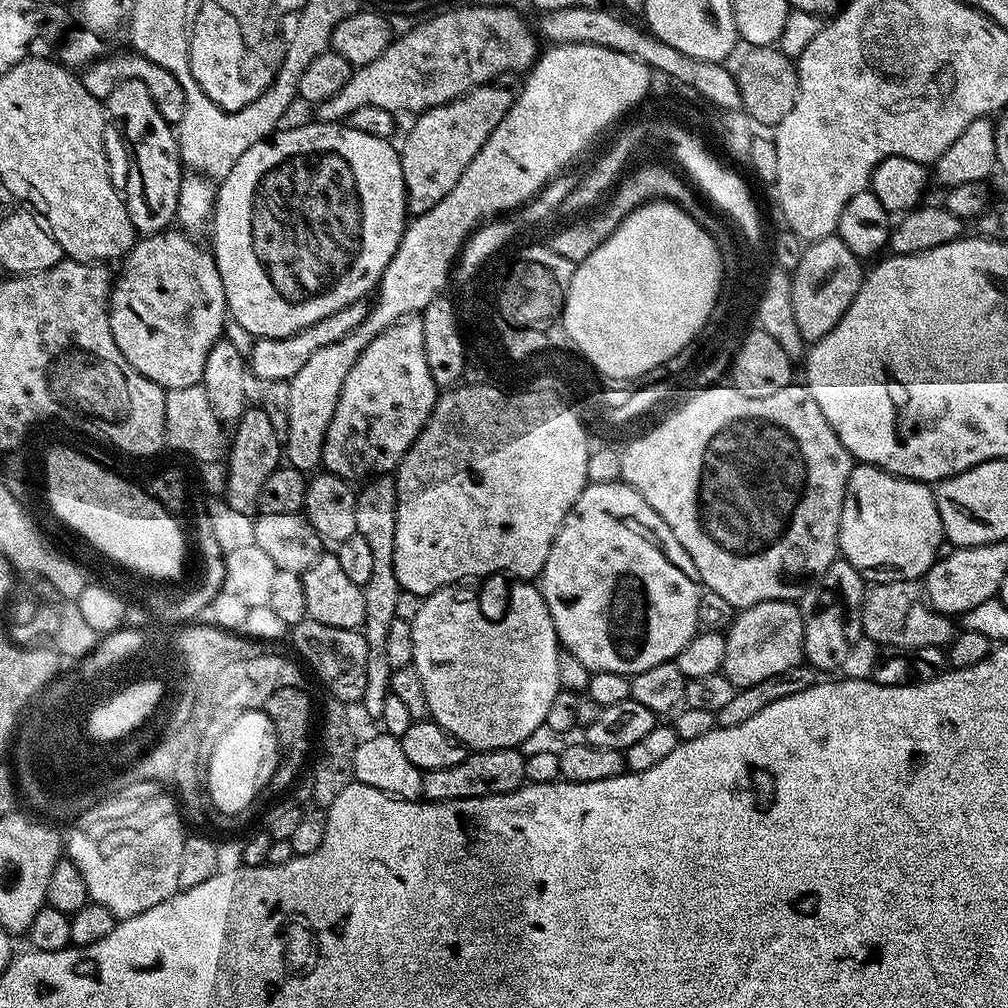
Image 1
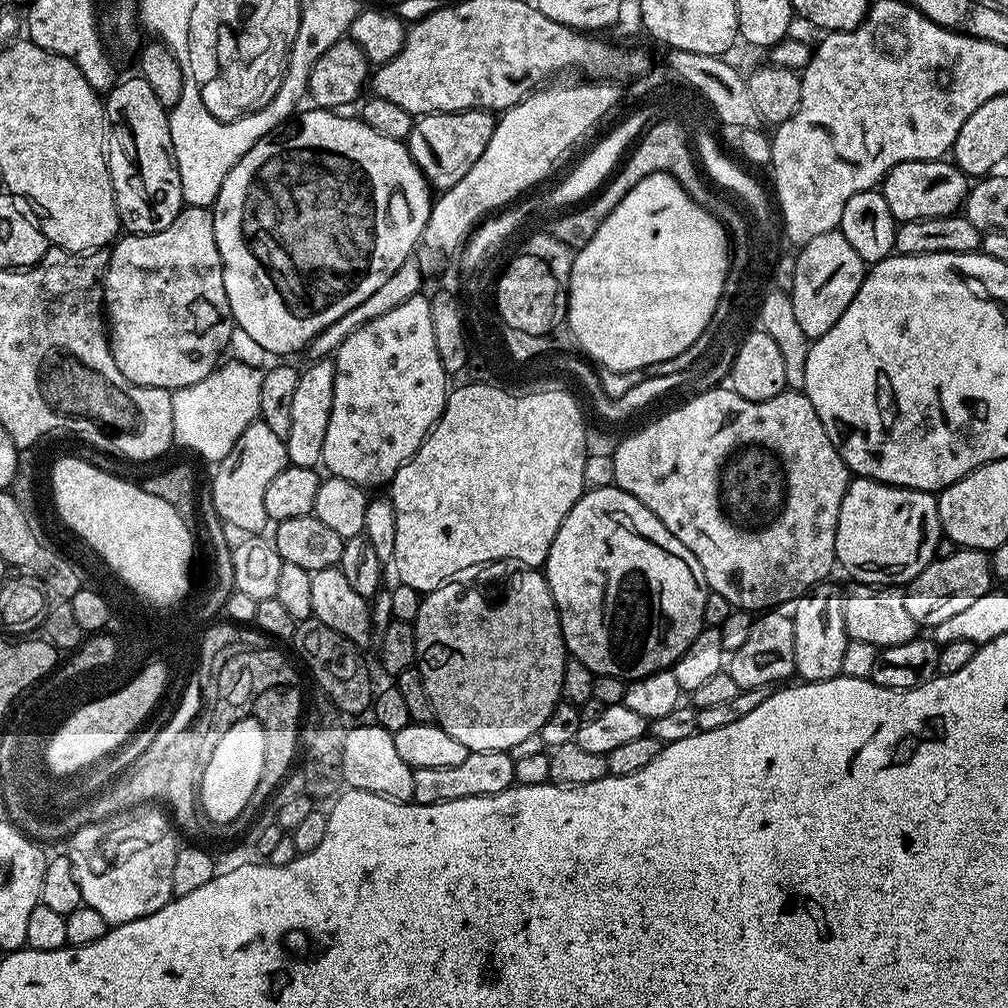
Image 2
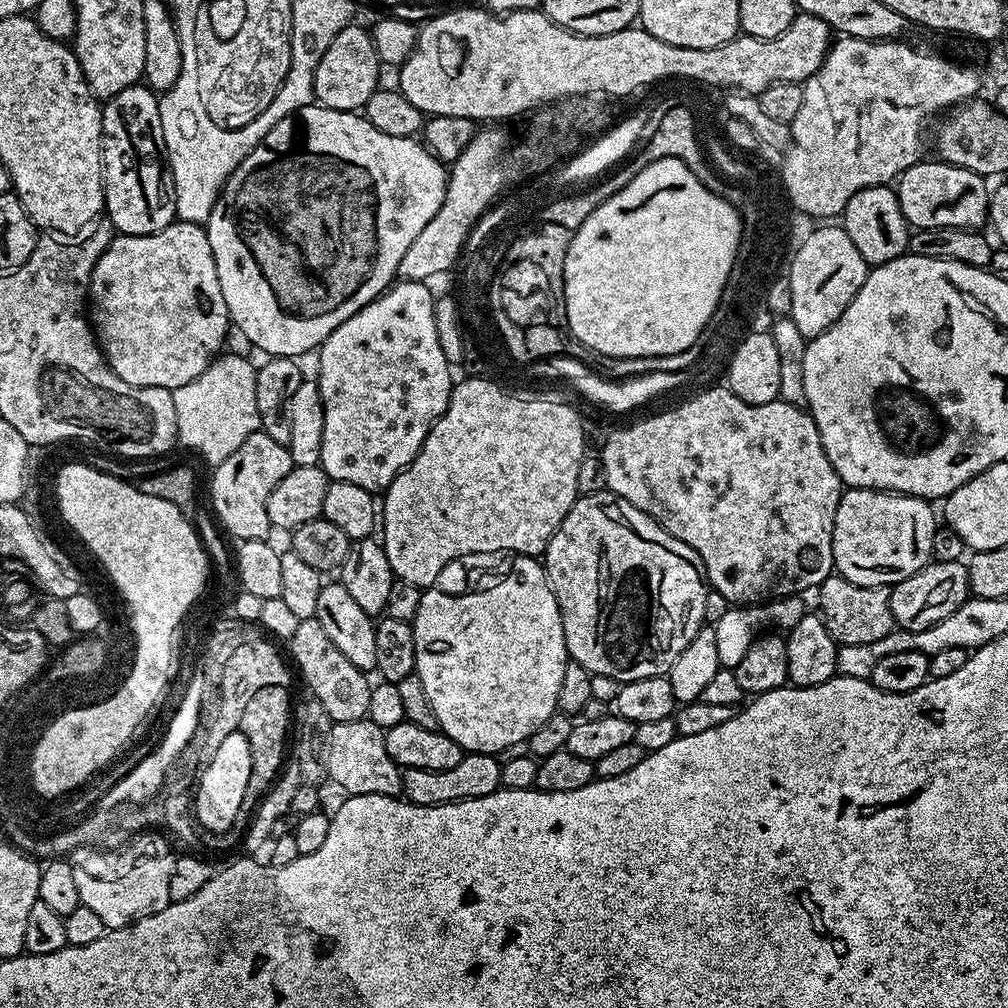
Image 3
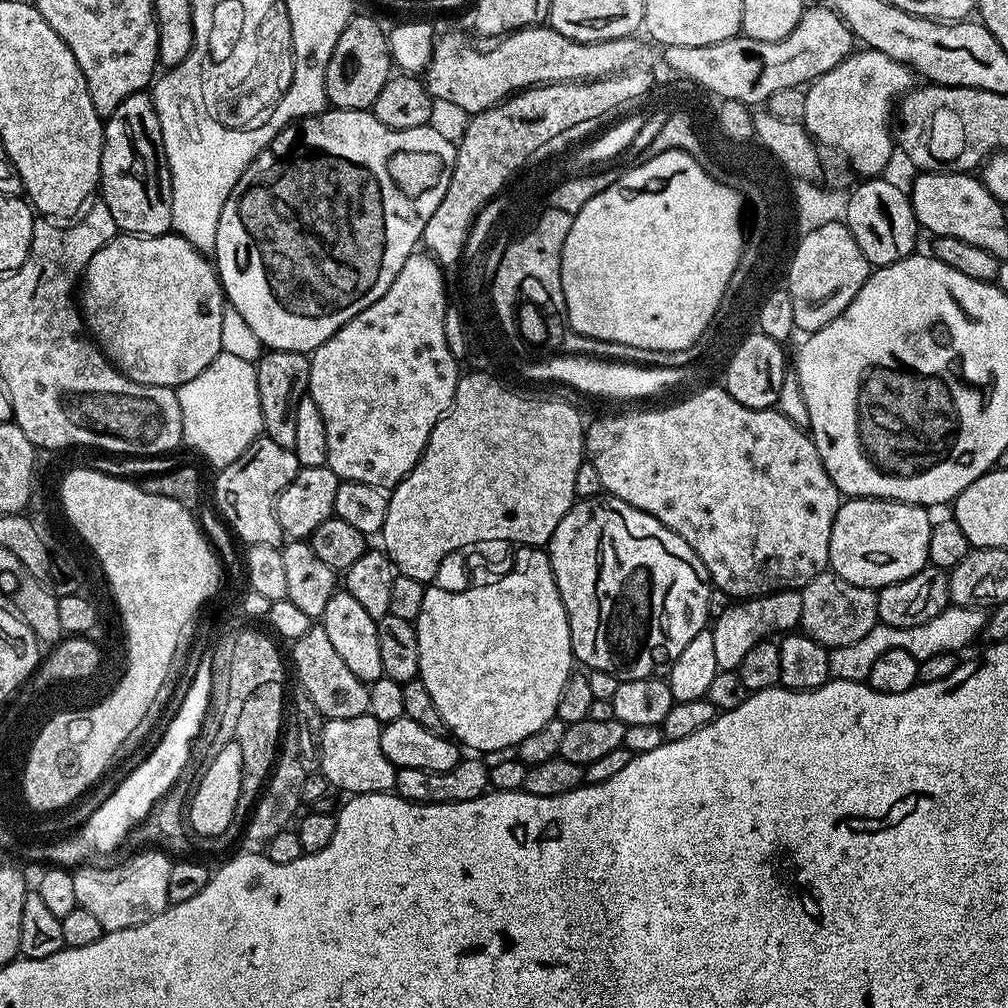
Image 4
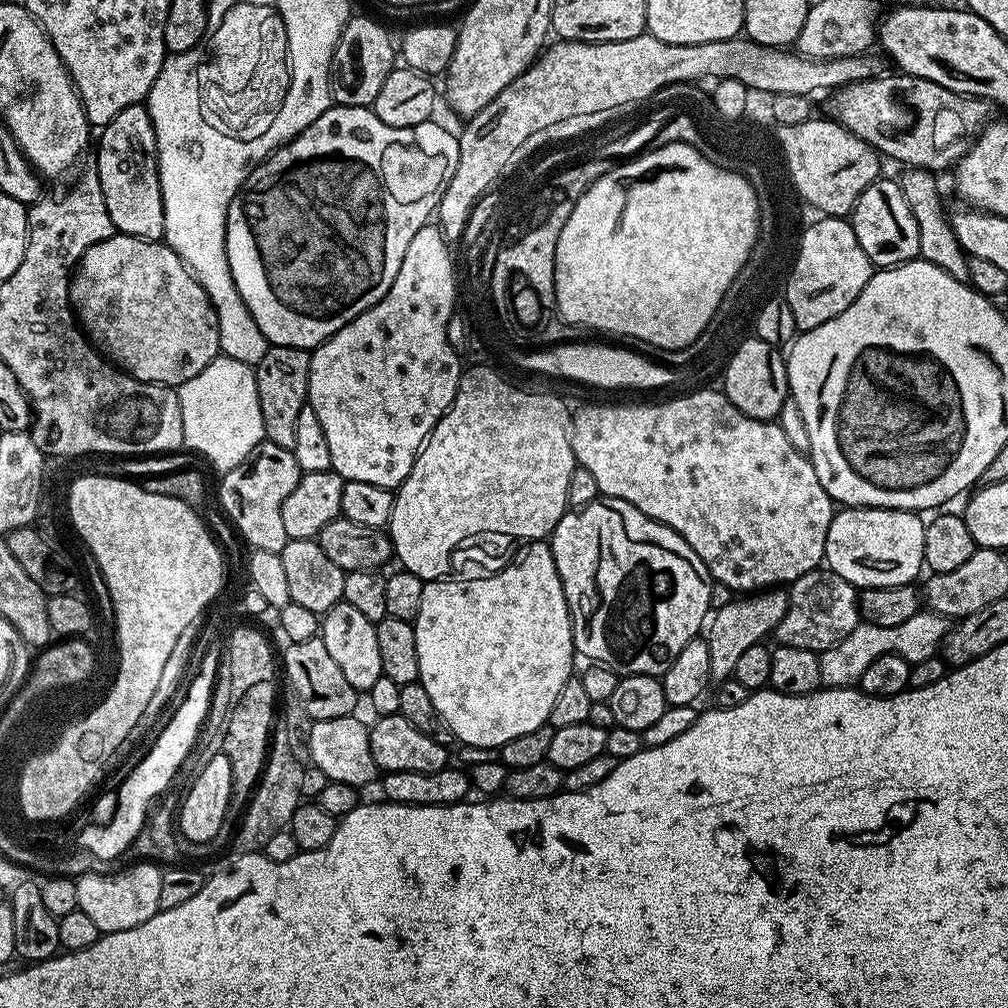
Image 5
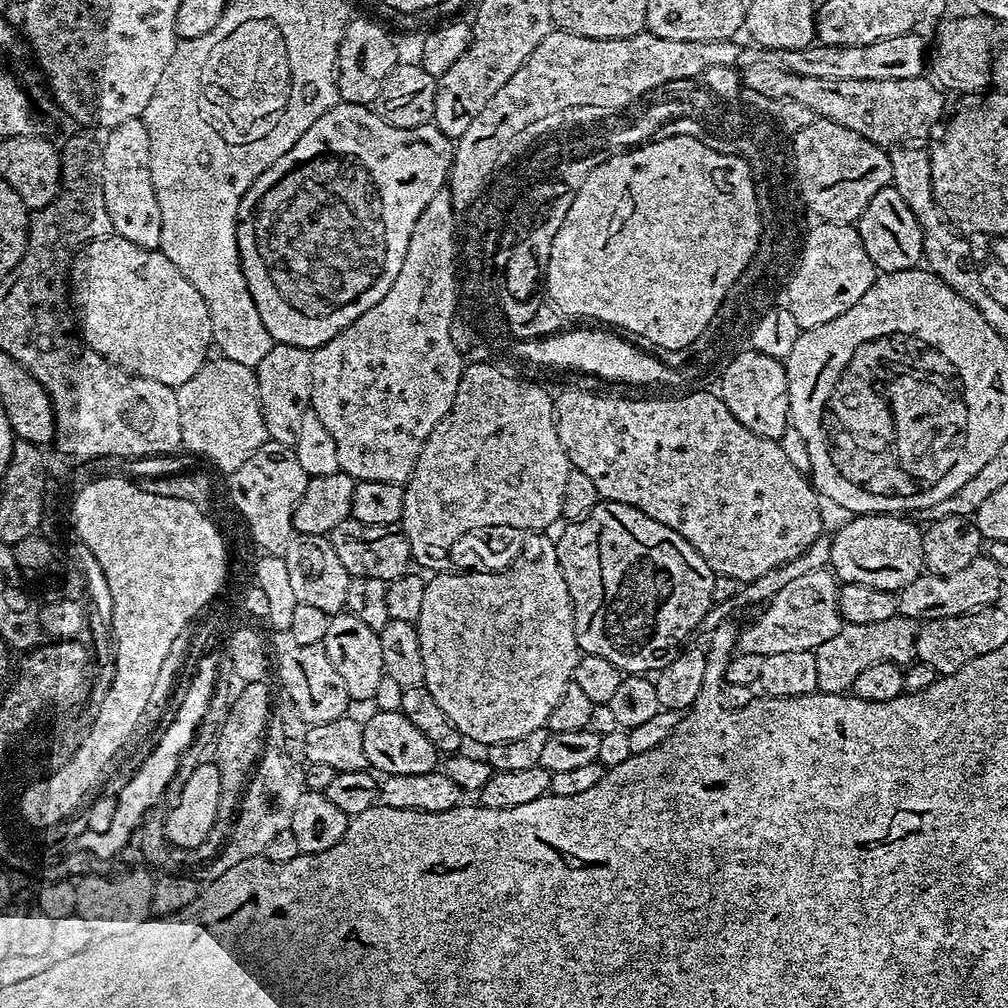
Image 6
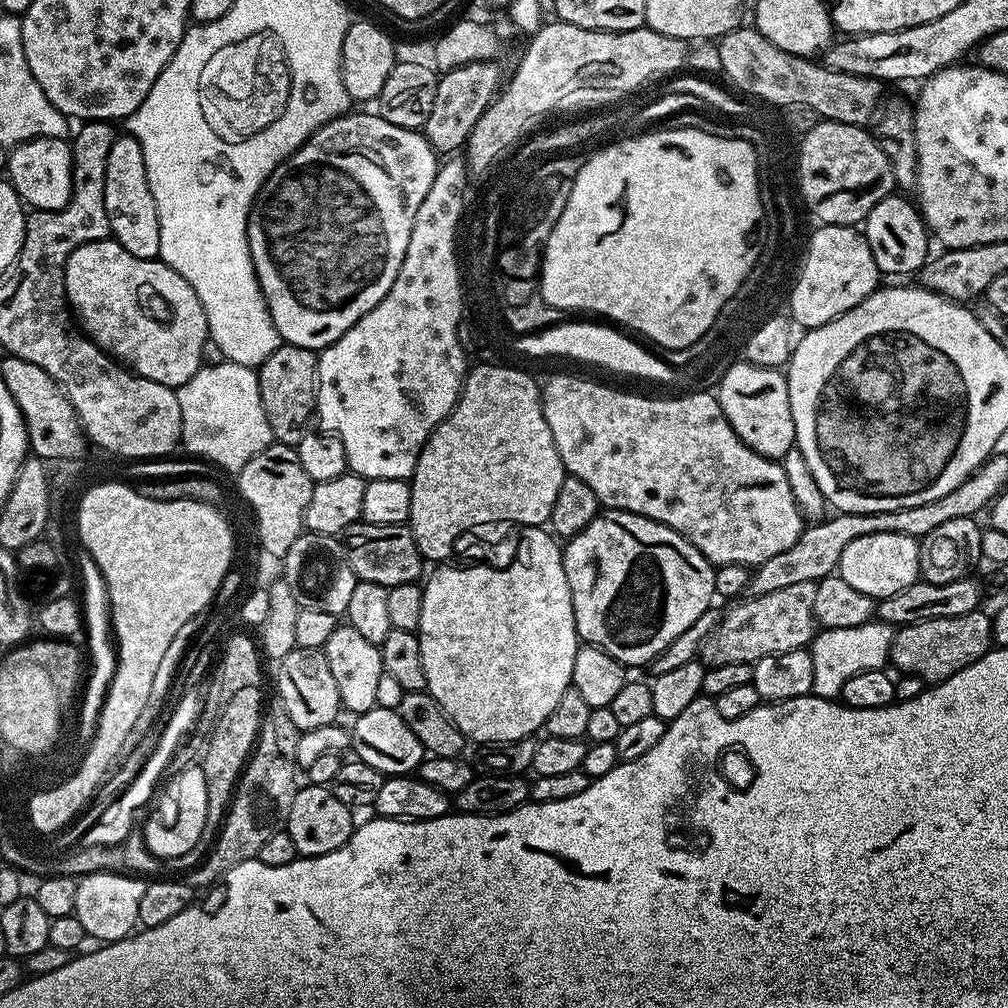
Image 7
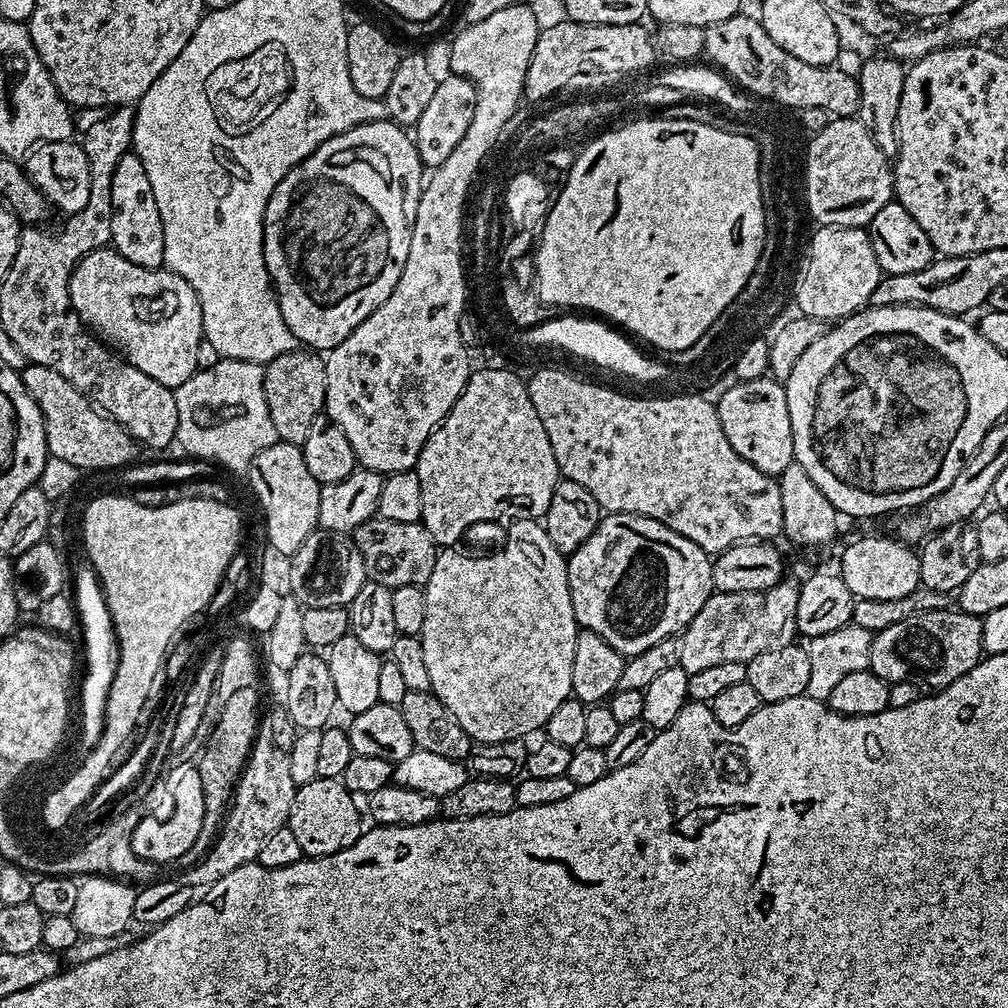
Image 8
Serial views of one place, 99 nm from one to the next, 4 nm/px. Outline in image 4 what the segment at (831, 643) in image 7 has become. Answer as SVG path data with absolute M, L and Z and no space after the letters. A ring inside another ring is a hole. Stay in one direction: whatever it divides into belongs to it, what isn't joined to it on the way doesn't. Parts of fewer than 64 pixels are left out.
M949 606L942 610L930 622L922 622L922 626L910 626L909 628L895 628L877 623L870 630L870 634L858 638L858 642L850 645L838 646L829 651L830 677L834 680L846 682L867 681L870 674L870 666L874 666L880 655L886 654L886 650L906 650L918 661L926 660L932 655L940 655L943 652L959 653L959 648L964 648L975 636L983 633L986 623L986 612L982 608L958 608Z

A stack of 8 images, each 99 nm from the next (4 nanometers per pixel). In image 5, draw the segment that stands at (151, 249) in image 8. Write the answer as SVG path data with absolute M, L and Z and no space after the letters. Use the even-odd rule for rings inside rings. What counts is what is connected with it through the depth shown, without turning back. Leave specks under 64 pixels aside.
M144 104L126 106L122 114L118 114L109 124L103 125L100 145L96 148L94 167L98 170L98 178L102 182L102 198L106 198L106 210L110 214L110 222L117 233L136 236L140 240L164 239L164 203L162 202L162 186L160 171L156 161L156 135L154 122L150 118Z

